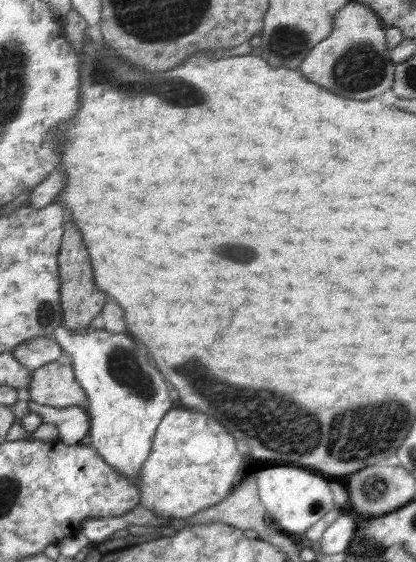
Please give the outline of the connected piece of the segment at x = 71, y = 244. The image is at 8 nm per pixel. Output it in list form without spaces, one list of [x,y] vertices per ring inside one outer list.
[[[68,222],[66,224],[66,248],[62,248],[62,284],[66,284],[66,288],[62,288],[61,293],[62,300],[66,300],[66,328],[69,330],[81,330],[84,326],[88,326],[98,314],[101,314],[100,310],[104,310],[106,296],[94,288],[92,278],[94,274],[92,274],[88,250],[82,244],[82,236],[78,228],[72,222]]]

